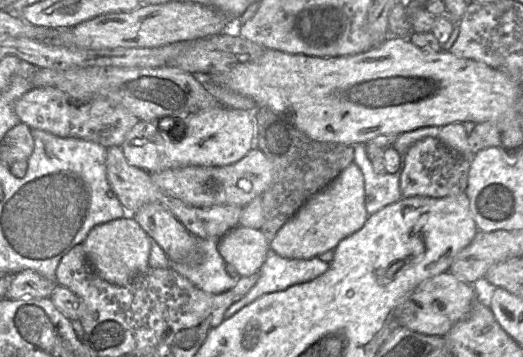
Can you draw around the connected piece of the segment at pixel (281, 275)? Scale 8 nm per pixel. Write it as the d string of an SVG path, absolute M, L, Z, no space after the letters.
M269 251L265 262L257 272L259 278L255 285L238 301L231 304L224 313L224 319L250 304L264 294L283 291L293 285L309 282L322 274L329 263L318 257L311 259L288 259Z

